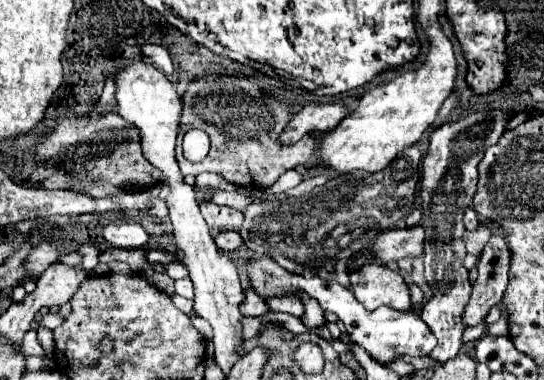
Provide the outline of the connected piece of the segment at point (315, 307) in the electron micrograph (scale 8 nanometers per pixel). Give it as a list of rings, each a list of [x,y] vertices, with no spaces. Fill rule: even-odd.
[[[294,292],[294,296],[302,302],[302,306],[304,306],[304,314],[300,316],[300,320],[302,320],[302,324],[308,328],[308,330],[316,330],[316,328],[324,328],[326,326],[326,316],[324,316],[324,310],[320,308],[320,304],[318,304],[318,300],[314,300],[314,298],[310,298],[306,292]]]

